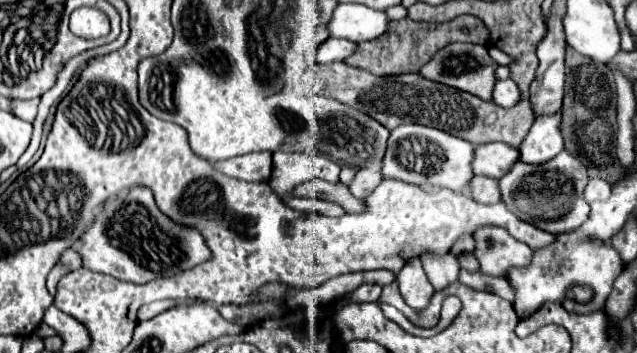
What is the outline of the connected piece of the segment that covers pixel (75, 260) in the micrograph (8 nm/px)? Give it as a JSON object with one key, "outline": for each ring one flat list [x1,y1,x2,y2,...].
{"outline":[[66,250,62,256,60,256,60,260,58,260,58,264,50,270,50,274,48,274,48,290,50,290,50,294,54,296,56,294,56,284,58,284,58,280,64,276,64,274,68,274,68,272,72,272,72,270,78,270,78,268,82,268,82,256,76,252,76,250]]}

